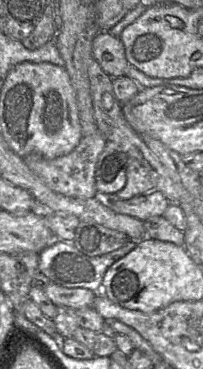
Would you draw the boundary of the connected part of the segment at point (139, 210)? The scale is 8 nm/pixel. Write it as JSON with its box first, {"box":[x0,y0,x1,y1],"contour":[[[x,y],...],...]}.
{"box":[108,190,170,222],"contour":[[[157,190],[128,200],[108,203],[114,212],[134,217],[142,222],[150,217],[162,216],[169,204],[170,201]]]}

